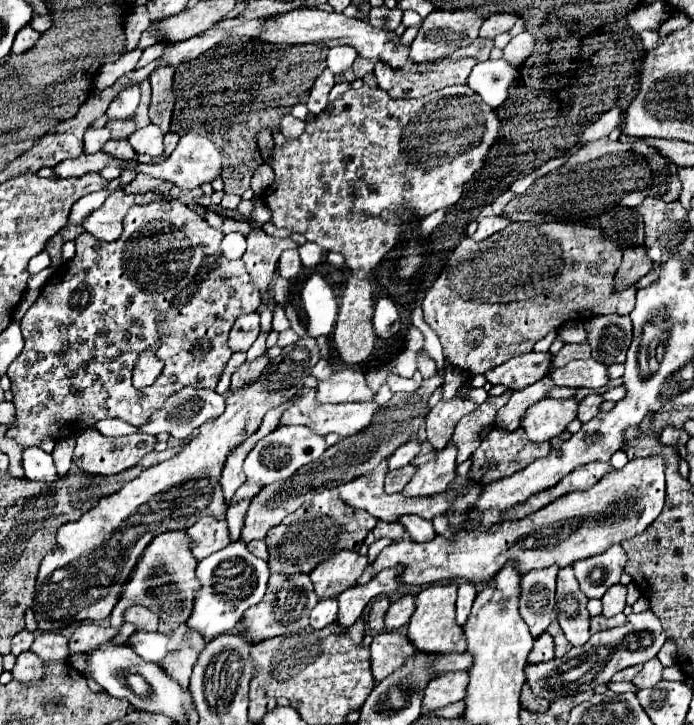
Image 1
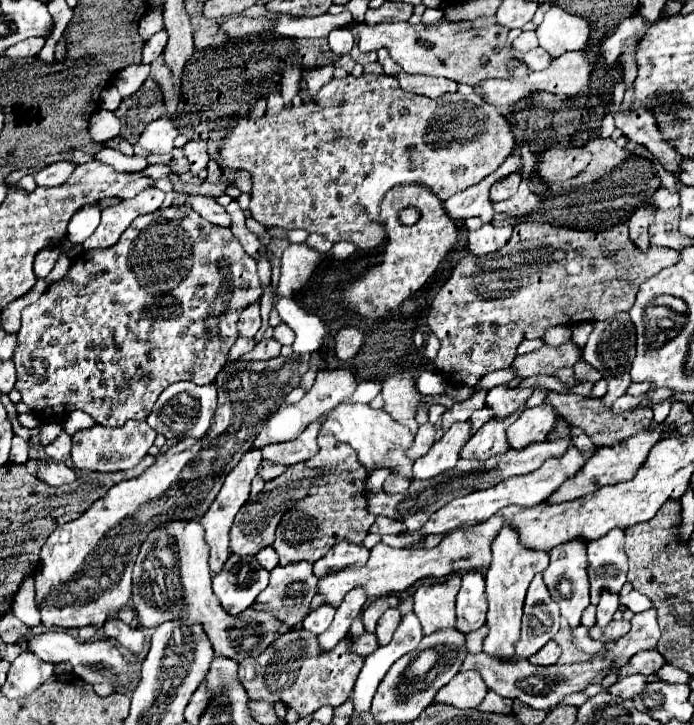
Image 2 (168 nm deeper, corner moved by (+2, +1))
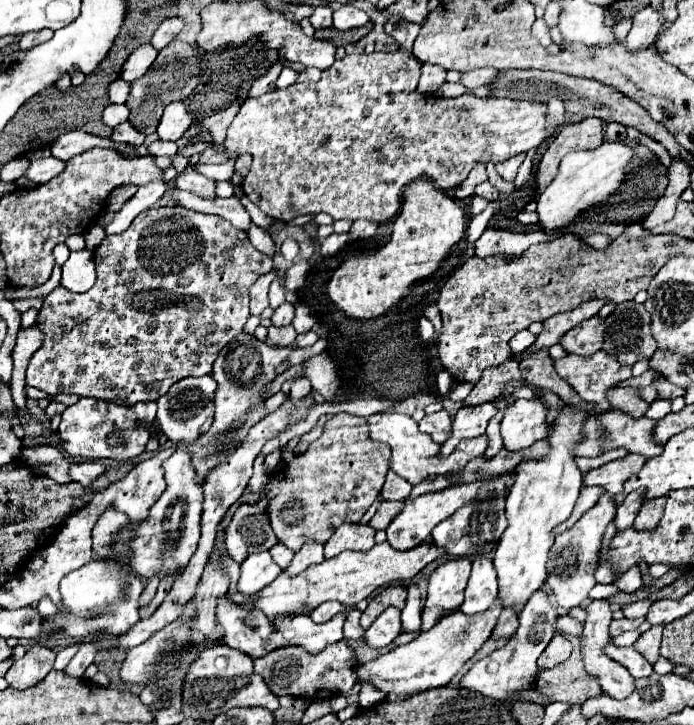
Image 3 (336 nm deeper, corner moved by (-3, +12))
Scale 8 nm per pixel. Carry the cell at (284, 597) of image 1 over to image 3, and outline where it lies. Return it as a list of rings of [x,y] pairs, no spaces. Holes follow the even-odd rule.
[[[307,542],[293,558],[291,566],[287,568],[291,576],[297,576],[301,574],[305,568],[309,568],[311,564],[317,564],[317,562],[323,562],[325,556],[323,556],[323,544],[319,542]]]

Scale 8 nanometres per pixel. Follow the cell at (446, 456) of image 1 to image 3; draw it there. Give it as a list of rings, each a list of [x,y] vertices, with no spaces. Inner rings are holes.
[[[485,402],[479,406],[463,406],[455,418],[453,418],[453,432],[449,436],[449,440],[441,446],[441,454],[449,456],[449,452],[453,452],[457,448],[457,444],[465,438],[477,438],[485,434],[485,428],[489,424],[489,420],[497,414],[497,408],[493,402]]]

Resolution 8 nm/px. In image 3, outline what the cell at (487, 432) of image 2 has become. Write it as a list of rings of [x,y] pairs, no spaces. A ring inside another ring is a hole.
[[[383,412],[383,414],[373,414],[367,420],[369,420],[369,428],[371,428],[371,438],[379,440],[379,442],[387,442],[391,446],[391,470],[397,476],[405,478],[411,486],[415,486],[423,480],[435,480],[437,476],[457,474],[467,466],[469,460],[483,456],[483,452],[487,448],[487,436],[481,436],[477,440],[463,440],[459,444],[459,448],[445,458],[445,456],[441,456],[439,444],[435,444],[429,434],[419,432],[417,422],[407,414]]]

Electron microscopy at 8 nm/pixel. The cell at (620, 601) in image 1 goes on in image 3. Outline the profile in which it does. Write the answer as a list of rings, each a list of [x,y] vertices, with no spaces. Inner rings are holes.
[[[593,600],[587,608],[587,620],[583,626],[583,634],[581,634],[581,654],[583,654],[583,662],[585,662],[585,670],[599,680],[599,686],[603,690],[603,694],[615,698],[615,700],[623,700],[625,696],[629,696],[629,692],[633,692],[633,676],[627,672],[627,668],[623,668],[619,662],[611,660],[609,656],[605,656],[603,648],[611,640],[609,635],[609,624],[611,624],[611,604],[607,600]]]

